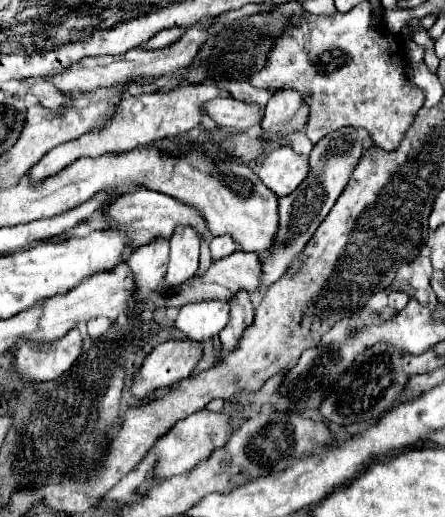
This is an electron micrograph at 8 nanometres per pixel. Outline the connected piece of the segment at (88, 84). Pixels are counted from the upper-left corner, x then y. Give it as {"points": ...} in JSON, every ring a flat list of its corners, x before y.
{"points":[[193,25,181,35,181,39,177,39,169,47,163,47,163,49,157,49,157,51,145,51,145,49,135,47,135,49,129,49,127,53,121,53,121,55,89,57,89,59,83,59,81,63,75,63,73,67,69,67,61,75,53,75,53,77,45,77,45,79,55,83,55,87,63,93,79,95,79,93,85,93,85,91,95,91,97,87,113,87,113,85,119,85,119,83,135,81,137,77,143,77,143,79,161,77,161,75,175,73,175,71,187,67,193,61,193,57,197,55,201,43,205,43,205,39,209,37,209,33,211,33,211,29,203,29,199,25]]}

